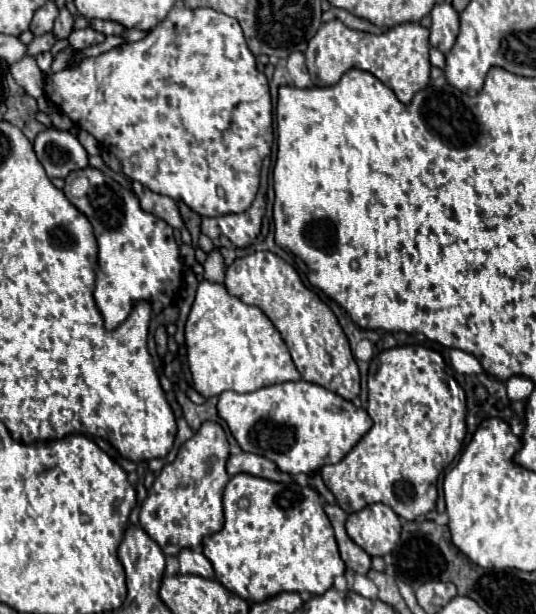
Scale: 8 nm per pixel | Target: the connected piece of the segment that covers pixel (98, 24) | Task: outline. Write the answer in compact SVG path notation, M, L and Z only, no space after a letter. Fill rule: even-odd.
M95 19L95 21L91 21L91 27L95 31L99 31L99 33L105 33L105 35L123 35L125 33L125 27L121 27L115 21L99 21L99 19Z

